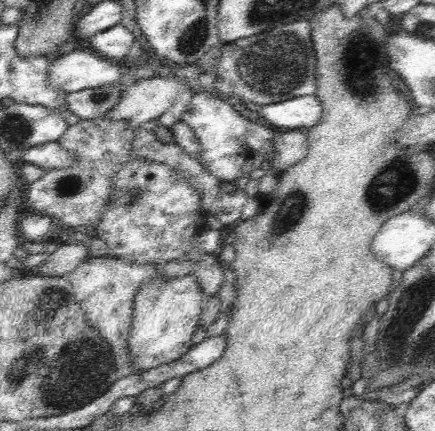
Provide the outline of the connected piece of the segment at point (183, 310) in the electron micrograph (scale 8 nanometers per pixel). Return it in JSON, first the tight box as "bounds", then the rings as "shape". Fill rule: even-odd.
{"bounds":[128,274,203,371],"shape":[[[193,274],[181,278],[151,278],[139,288],[128,339],[135,371],[154,369],[179,360],[193,346],[191,338],[203,322],[202,289]]]}

